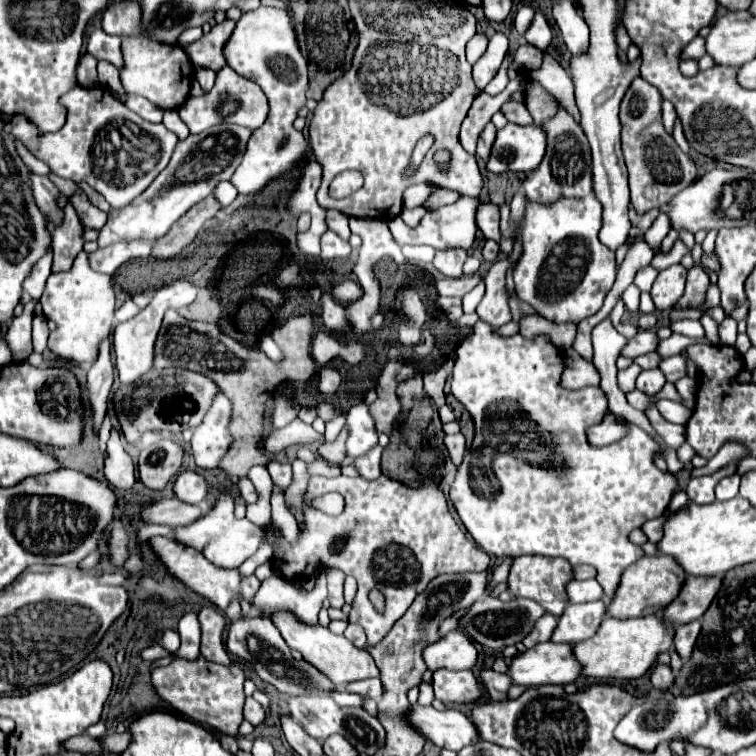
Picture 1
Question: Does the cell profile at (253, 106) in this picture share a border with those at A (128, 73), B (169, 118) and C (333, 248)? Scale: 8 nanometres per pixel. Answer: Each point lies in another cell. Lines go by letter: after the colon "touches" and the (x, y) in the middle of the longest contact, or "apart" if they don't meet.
A: touches (183, 105)
B: touches (183, 121)
C: apart

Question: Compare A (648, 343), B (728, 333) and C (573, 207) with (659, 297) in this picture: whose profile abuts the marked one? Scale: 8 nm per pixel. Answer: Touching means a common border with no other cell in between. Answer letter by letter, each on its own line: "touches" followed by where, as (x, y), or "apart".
A: apart
B: apart
C: apart

